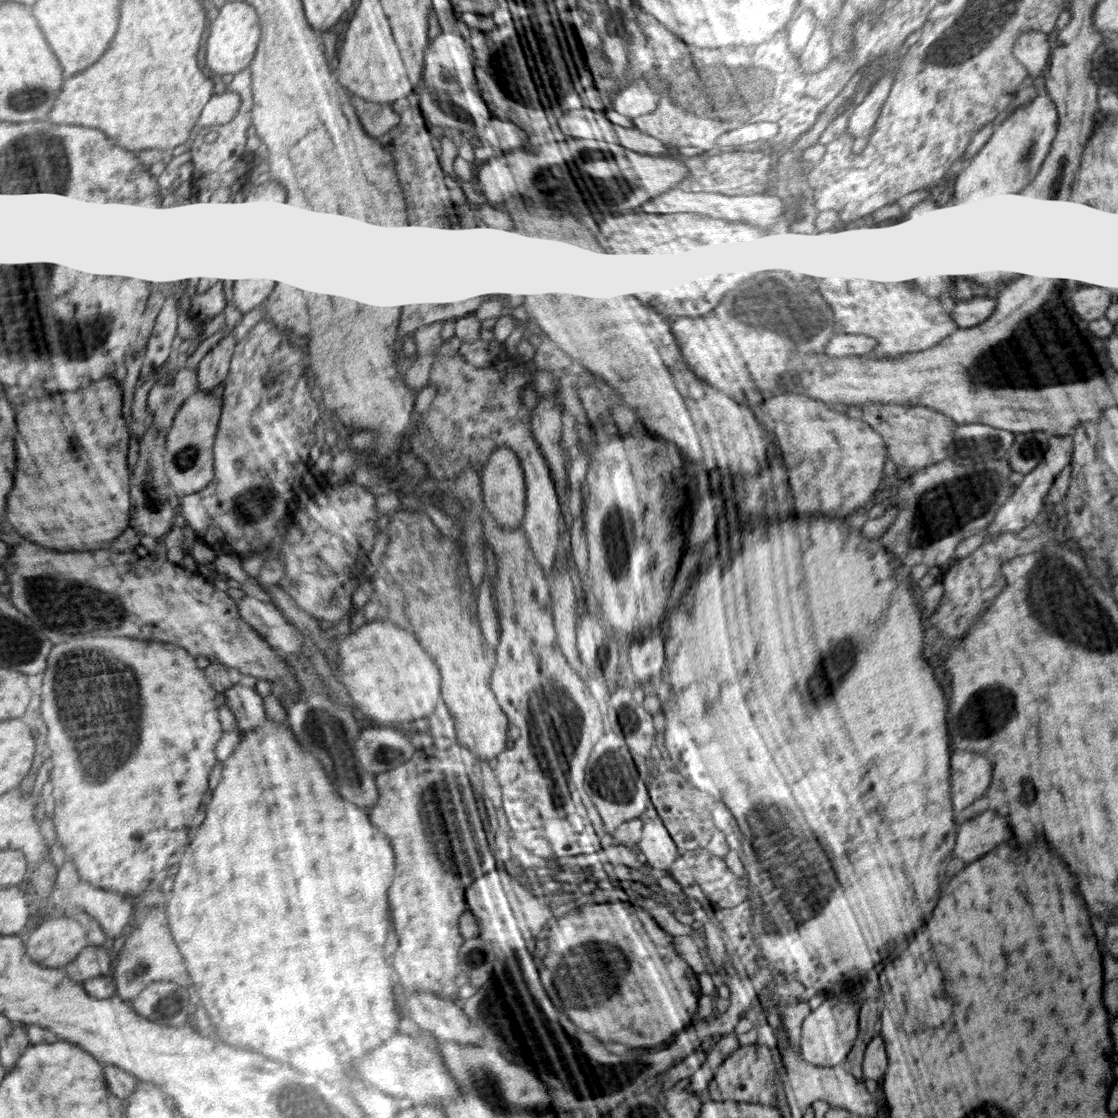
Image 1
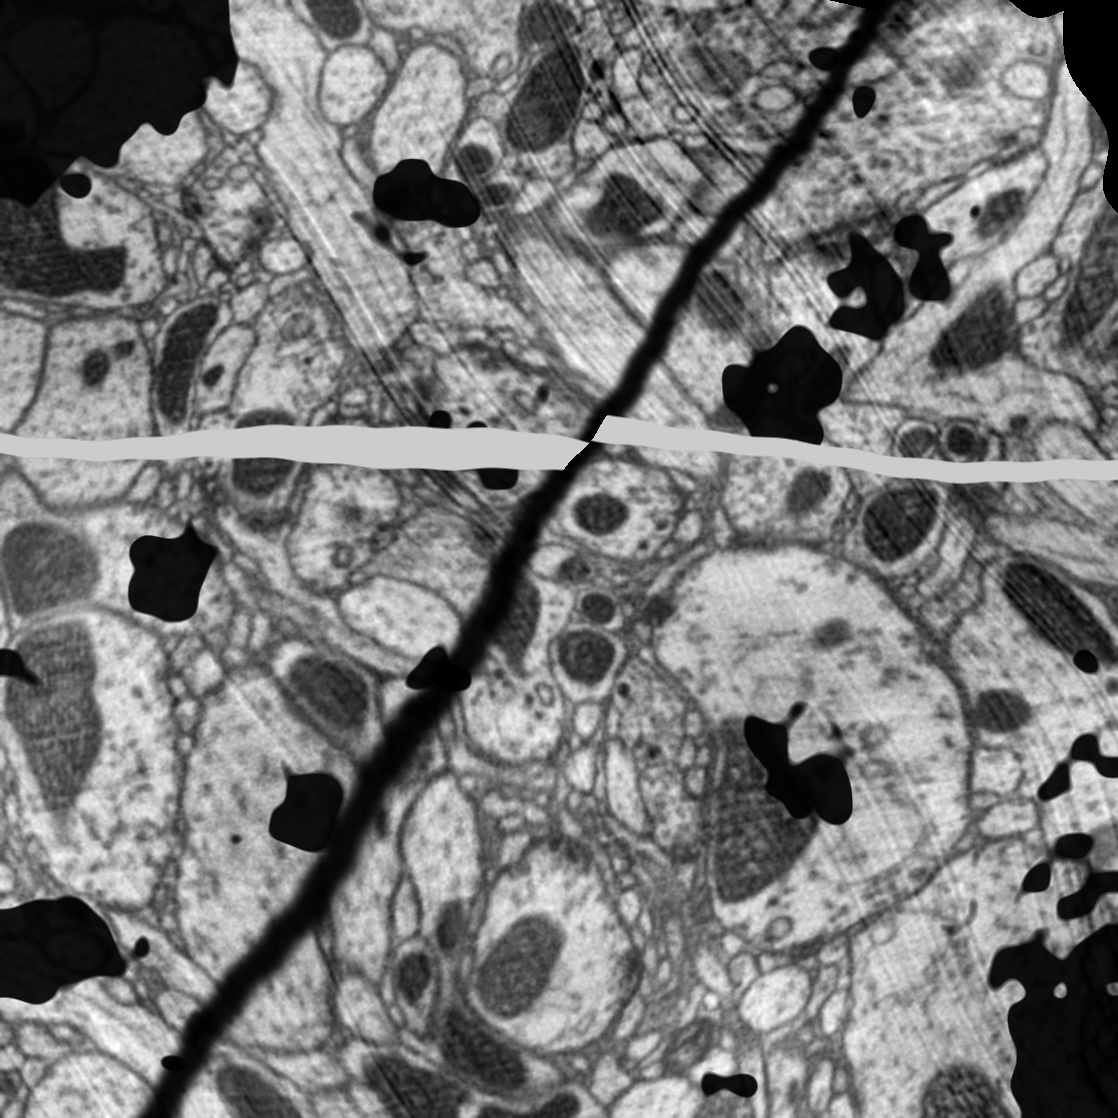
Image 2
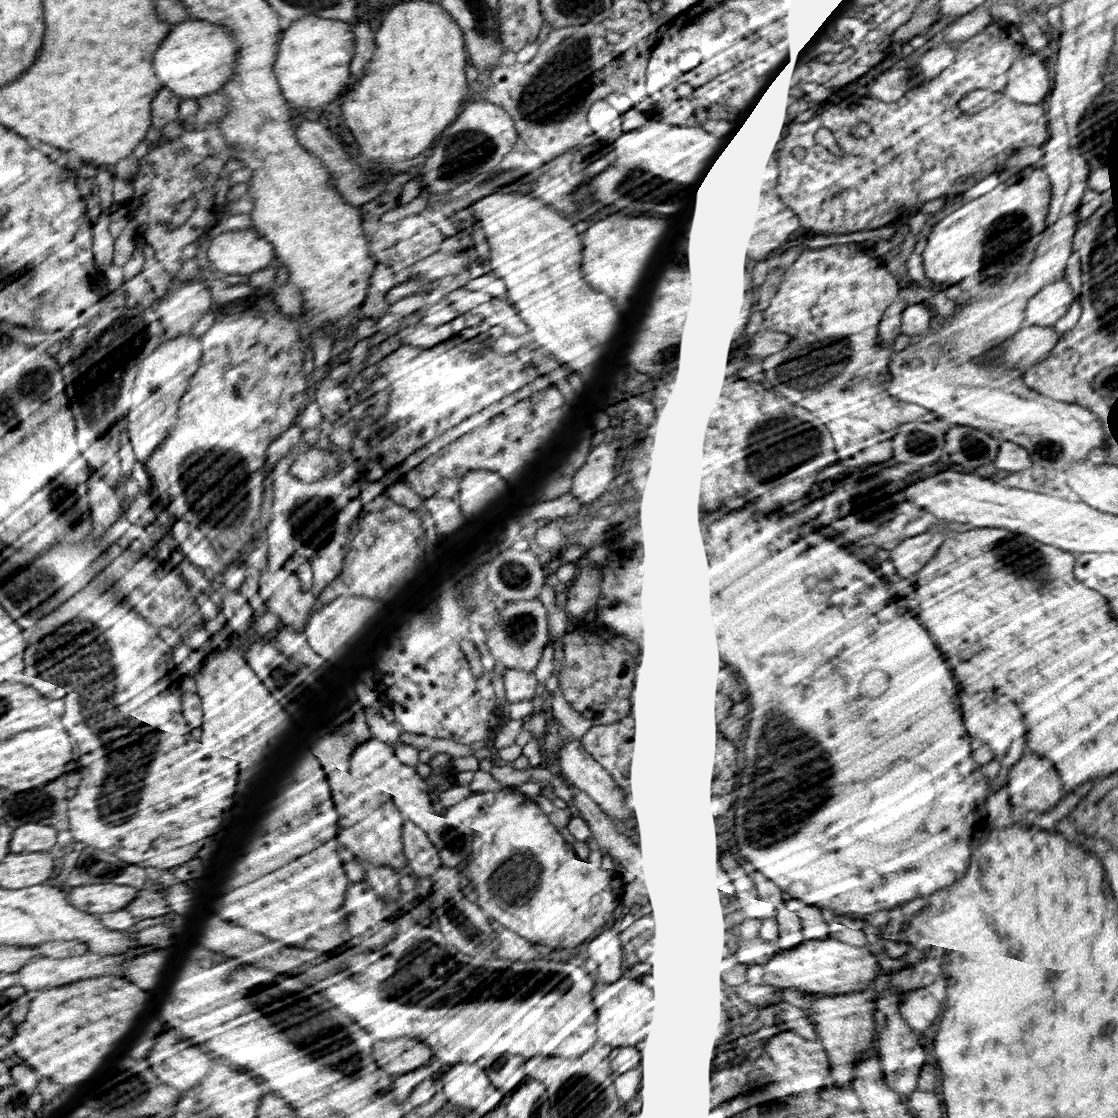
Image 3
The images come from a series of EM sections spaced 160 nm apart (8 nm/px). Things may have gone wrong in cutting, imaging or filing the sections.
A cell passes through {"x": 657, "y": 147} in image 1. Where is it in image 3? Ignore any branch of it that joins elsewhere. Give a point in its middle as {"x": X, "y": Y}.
{"x": 607, "y": 121}

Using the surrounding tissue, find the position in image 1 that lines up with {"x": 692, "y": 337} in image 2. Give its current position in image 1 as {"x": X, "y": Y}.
{"x": 723, "y": 322}

